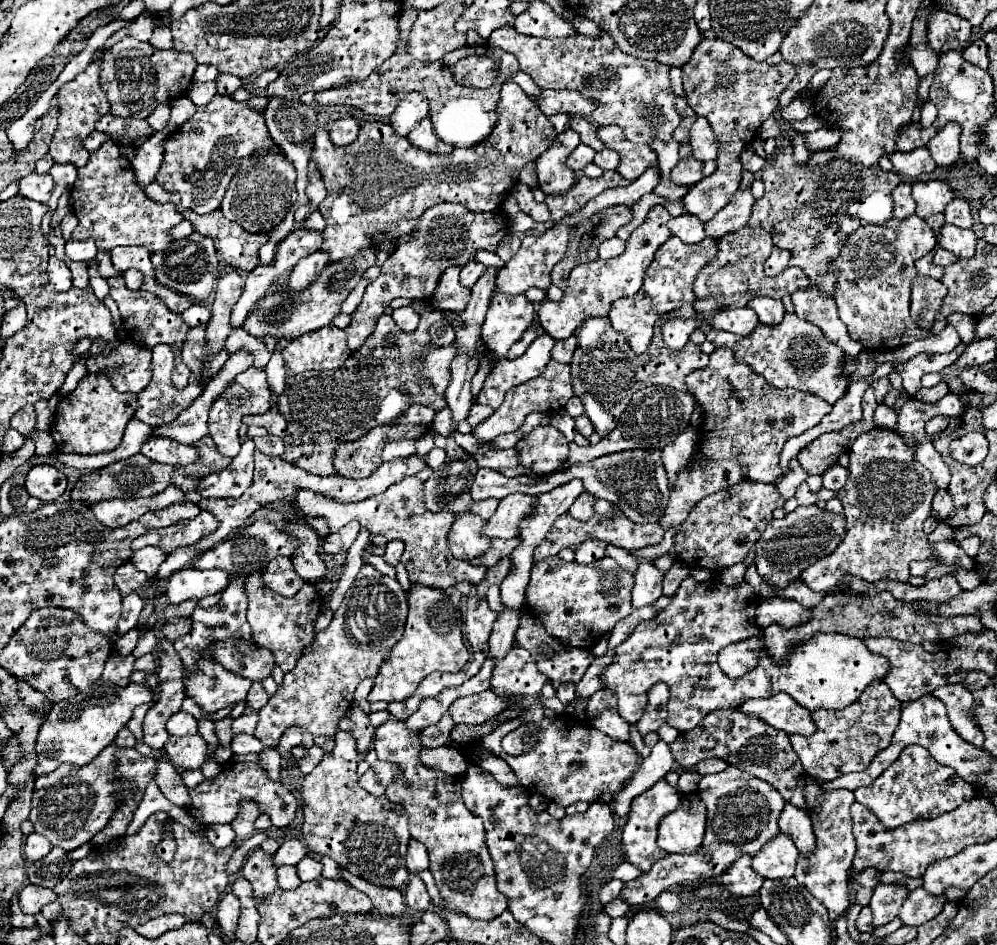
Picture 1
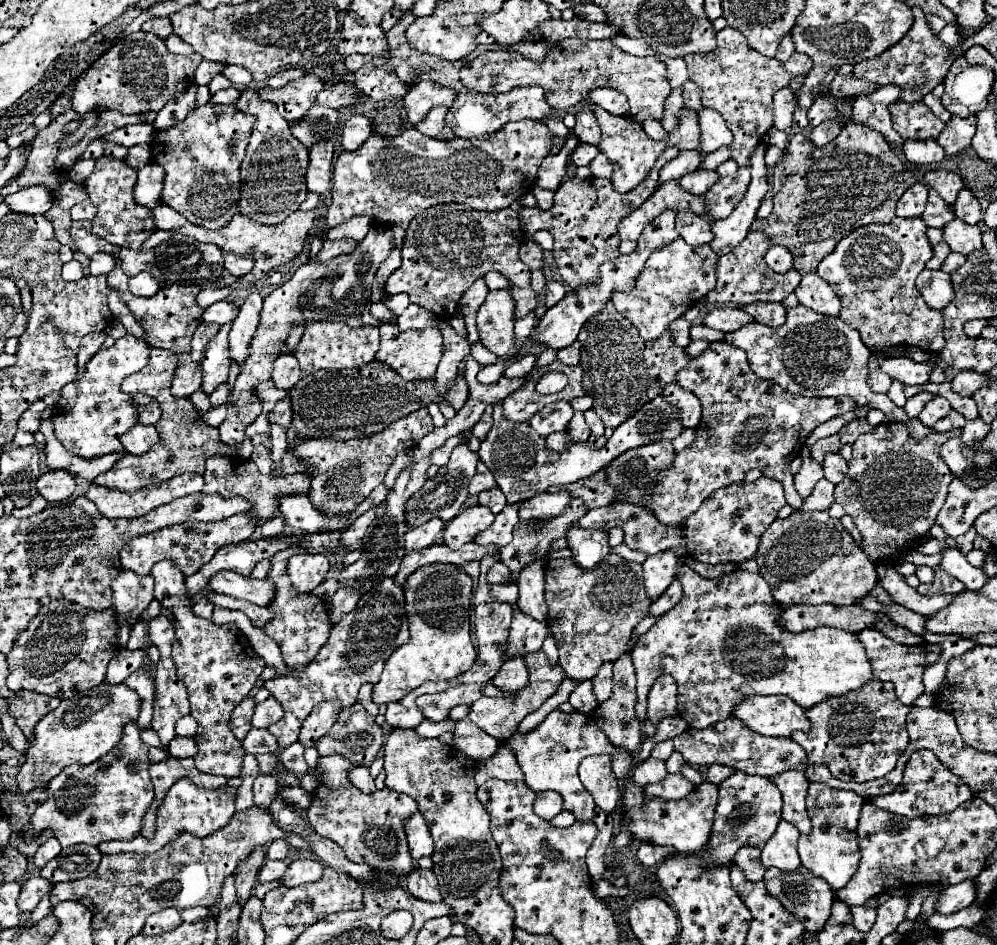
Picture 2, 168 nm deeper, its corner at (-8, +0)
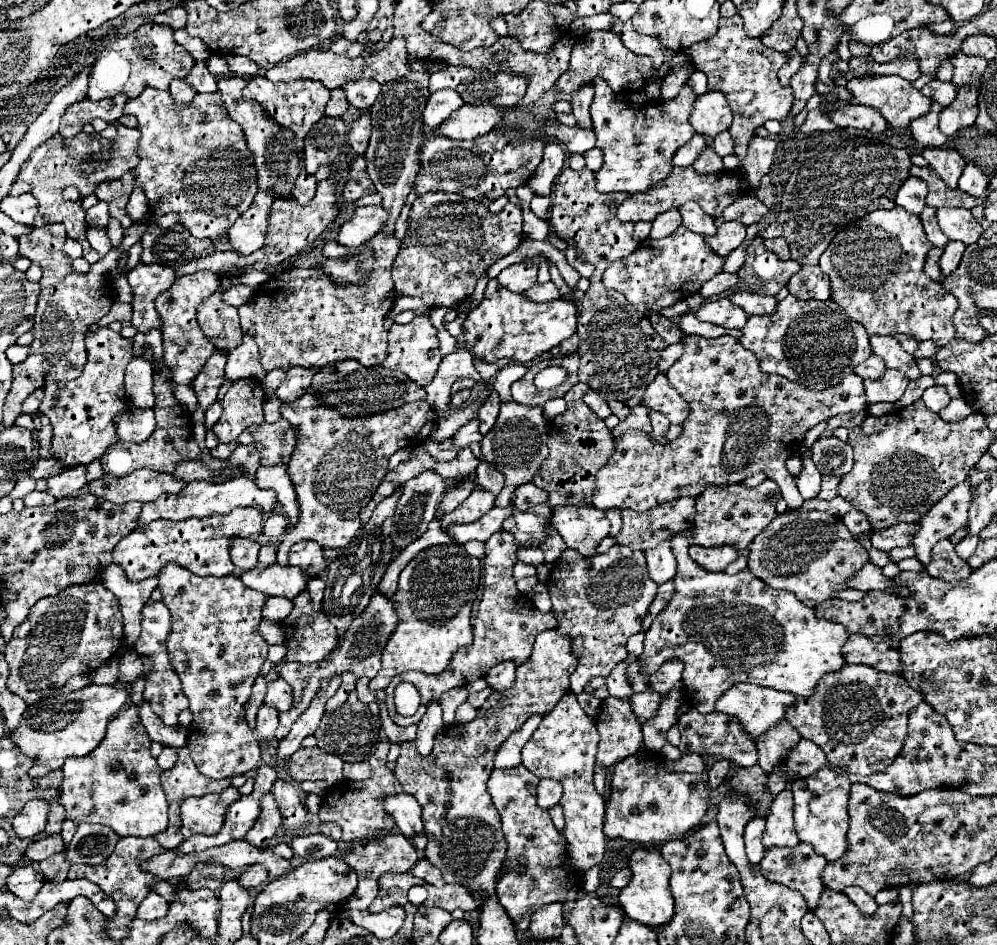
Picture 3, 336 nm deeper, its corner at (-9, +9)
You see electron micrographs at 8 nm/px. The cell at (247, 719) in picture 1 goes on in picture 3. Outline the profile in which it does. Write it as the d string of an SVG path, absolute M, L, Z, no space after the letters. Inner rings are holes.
M283 678L269 682L269 690L265 696L267 706L275 706L279 712L285 712L285 710L289 710L291 702L293 702L293 690Z

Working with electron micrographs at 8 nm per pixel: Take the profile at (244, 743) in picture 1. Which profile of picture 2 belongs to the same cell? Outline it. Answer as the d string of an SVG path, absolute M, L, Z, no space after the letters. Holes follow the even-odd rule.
M250 729L248 735L242 741L242 747L246 753L260 755L260 753L276 753L278 743L276 737L268 733L268 729Z

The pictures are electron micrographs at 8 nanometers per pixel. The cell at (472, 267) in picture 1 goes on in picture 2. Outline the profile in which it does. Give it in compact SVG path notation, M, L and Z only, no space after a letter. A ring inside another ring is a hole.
M488 271L488 275L484 275L482 279L488 285L488 289L508 289L510 287L508 279L496 271Z

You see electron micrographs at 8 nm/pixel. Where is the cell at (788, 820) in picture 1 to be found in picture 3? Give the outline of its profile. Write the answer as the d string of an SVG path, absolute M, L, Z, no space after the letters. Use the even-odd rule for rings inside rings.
M781 722L781 726L775 726L775 730L767 730L763 736L757 736L757 754L759 754L759 766L769 772L773 766L793 748L801 736L789 722Z

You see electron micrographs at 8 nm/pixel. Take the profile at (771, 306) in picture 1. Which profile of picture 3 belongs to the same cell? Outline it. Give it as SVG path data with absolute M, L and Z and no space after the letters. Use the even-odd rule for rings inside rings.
M735 292L731 294L731 302L737 304L739 308L743 308L749 316L751 314L773 314L777 300L773 296L761 296L761 294L753 294L753 292Z

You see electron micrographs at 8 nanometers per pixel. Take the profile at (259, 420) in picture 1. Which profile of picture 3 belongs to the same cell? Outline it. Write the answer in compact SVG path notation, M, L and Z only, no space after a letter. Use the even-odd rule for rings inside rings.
M291 368L277 388L277 398L281 402L295 402L305 394L305 390L311 386L311 380L315 376L315 370L305 370L305 368Z

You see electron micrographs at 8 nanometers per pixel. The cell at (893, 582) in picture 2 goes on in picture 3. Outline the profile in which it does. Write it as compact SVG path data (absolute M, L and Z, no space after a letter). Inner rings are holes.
M867 562L859 574L853 574L853 578L849 578L849 586L853 590L859 592L869 592L869 590L887 590L891 588L891 578L885 578L881 574L881 568L877 568L875 564Z

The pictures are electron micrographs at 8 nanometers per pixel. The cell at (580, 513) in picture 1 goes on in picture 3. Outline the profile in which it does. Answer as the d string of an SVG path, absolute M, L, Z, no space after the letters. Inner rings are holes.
M545 506L545 514L533 514L533 512L521 512L513 510L513 514L503 522L503 530L511 532L519 546L539 546L541 540L547 538L553 528L549 526L551 510Z

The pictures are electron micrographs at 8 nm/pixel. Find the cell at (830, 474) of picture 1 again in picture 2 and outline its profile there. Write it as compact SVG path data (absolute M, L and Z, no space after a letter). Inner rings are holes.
M828 453L824 459L824 477L830 483L838 485L846 477L846 473L848 473L848 463L842 459L842 455Z

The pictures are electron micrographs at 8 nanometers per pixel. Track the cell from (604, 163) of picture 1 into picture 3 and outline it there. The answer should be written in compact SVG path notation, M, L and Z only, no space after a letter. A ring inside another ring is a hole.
M593 148L593 150L589 150L589 152L585 152L583 154L585 156L585 164L587 164L587 168L589 170L597 170L597 168L601 168L603 166L603 152L599 150L599 148Z

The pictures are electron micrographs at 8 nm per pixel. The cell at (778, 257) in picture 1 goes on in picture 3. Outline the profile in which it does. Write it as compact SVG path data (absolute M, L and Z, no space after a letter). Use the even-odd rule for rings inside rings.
M773 238L773 240L765 240L763 244L765 244L765 248L767 248L767 250L775 252L775 254L777 254L781 260L787 260L787 258L789 258L789 246L787 246L785 238Z

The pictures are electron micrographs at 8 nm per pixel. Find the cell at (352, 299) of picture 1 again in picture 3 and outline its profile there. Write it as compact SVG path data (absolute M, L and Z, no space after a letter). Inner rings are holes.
M407 202L401 211L401 214L399 214L397 222L395 222L395 236L397 236L399 240L401 240L403 236L405 236L405 230L407 230L410 209L411 204Z

